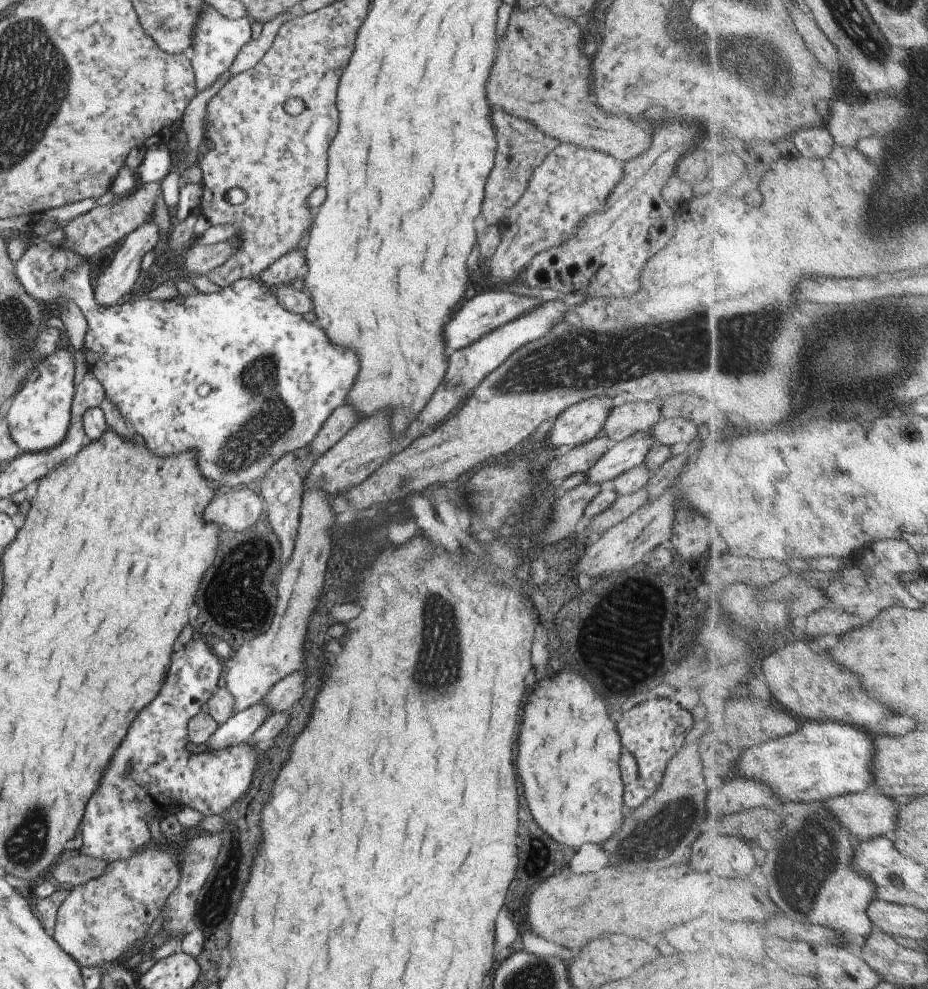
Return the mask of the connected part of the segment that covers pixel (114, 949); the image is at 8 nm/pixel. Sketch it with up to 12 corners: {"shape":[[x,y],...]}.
{"shape":[[171,844],[106,862],[52,939],[85,968],[135,951],[180,868]]}

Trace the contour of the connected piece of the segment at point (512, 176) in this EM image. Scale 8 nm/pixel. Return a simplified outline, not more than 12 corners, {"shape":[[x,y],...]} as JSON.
{"shape":[[491,108],[494,165],[481,204],[496,225],[558,140]]}

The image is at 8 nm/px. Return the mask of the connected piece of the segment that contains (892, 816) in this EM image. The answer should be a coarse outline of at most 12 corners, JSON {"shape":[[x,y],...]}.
{"shape":[[869,787],[823,801],[855,841],[892,835],[905,801]]}

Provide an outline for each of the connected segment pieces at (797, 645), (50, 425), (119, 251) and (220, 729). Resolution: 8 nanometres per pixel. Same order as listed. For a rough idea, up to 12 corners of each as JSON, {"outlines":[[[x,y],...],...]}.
{"outlines":[[[807,642],[762,665],[773,701],[805,721],[883,724],[891,710]],[[72,351],[33,366],[3,418],[18,454],[65,438]],[[151,218],[124,236],[92,289],[105,308],[138,285],[140,260],[153,250]],[[258,703],[237,711],[203,743],[205,750],[246,741],[270,715]]]}

